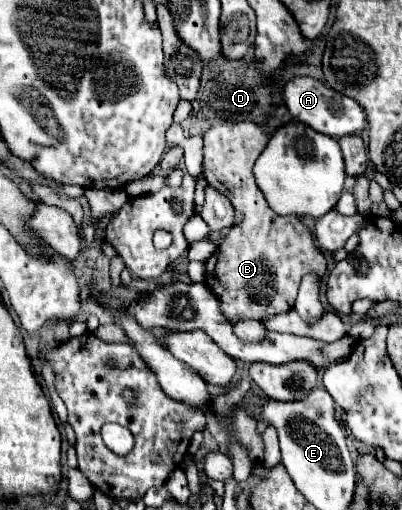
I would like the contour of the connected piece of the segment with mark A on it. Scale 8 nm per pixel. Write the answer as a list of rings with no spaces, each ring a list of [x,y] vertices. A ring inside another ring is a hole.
[[[296,76],[296,78],[288,80],[284,90],[282,90],[282,98],[284,98],[288,112],[298,122],[302,122],[302,124],[314,128],[316,132],[326,134],[326,136],[340,138],[346,134],[360,134],[364,130],[366,114],[362,112],[362,106],[358,106],[352,98],[348,98],[332,88],[326,88],[324,82],[320,82],[312,76]]]

